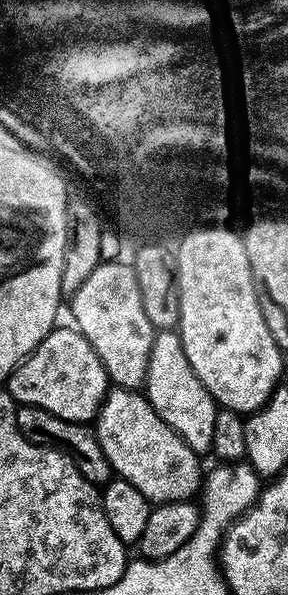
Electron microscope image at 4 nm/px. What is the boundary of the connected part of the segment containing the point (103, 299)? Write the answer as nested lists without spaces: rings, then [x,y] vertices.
[[[124,258],[102,259],[96,264],[76,297],[74,319],[104,354],[113,380],[123,388],[144,393],[151,386],[158,328],[146,309],[135,262]]]

